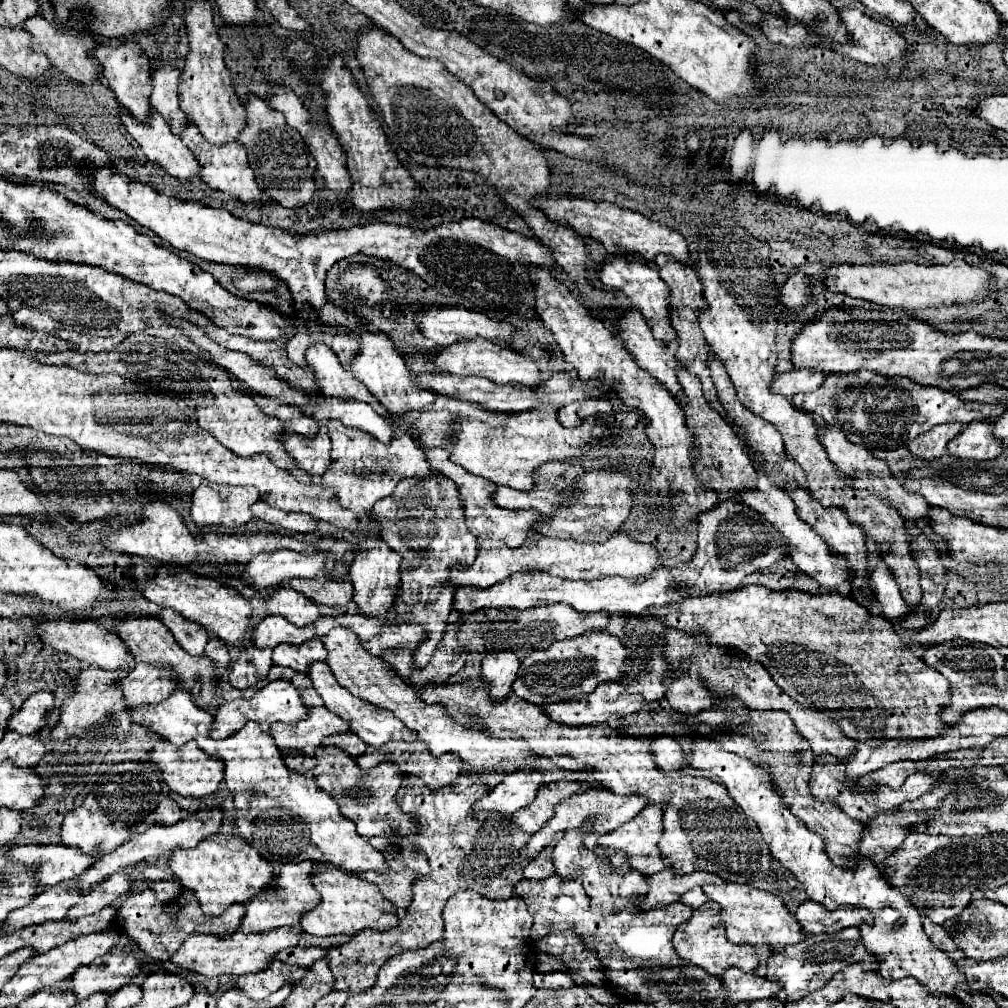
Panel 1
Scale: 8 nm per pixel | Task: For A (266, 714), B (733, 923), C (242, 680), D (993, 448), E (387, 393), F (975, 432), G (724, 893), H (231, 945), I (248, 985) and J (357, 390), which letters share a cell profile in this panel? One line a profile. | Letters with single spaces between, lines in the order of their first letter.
A
B G
C
D F
E
H
I
J

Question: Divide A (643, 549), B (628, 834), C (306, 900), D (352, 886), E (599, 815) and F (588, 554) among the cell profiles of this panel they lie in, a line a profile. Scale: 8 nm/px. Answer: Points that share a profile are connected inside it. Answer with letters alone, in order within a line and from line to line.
A F
B
C
D
E

